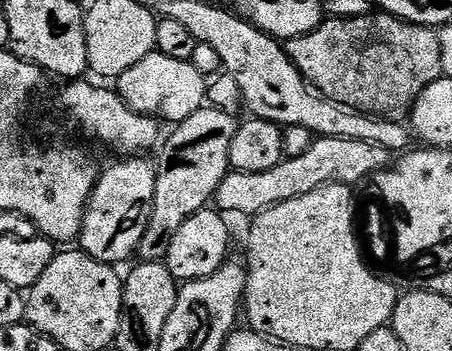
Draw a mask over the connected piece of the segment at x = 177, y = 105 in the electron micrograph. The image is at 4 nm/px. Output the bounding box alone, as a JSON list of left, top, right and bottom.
[118,50,210,125]

